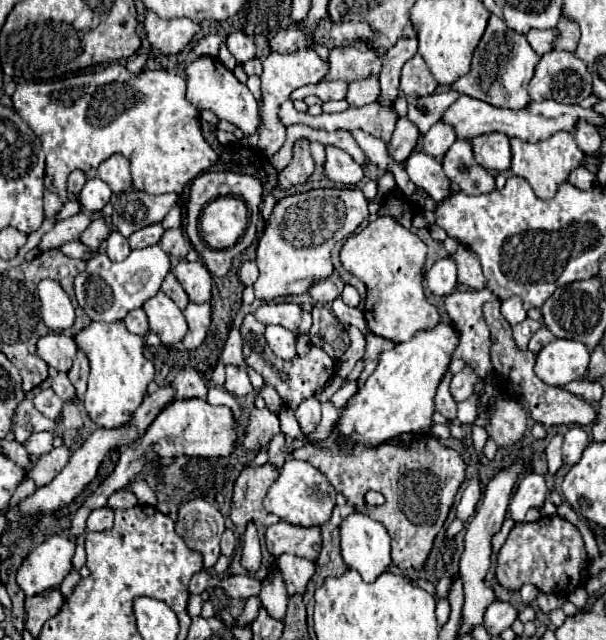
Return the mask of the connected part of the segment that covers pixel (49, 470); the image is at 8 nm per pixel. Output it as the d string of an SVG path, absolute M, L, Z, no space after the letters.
M57 447L57 449L45 453L43 457L39 457L39 461L31 469L29 477L35 481L37 487L49 485L55 479L55 475L59 471L63 471L63 467L67 465L69 457L71 457L71 451L67 447Z

